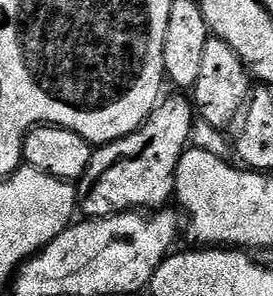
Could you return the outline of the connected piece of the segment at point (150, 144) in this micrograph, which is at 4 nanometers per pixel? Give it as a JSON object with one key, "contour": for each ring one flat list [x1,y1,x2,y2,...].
{"contour":[[176,94,180,96,172,96,163,101,146,117,144,124,140,128,134,129,134,131,128,136,124,136,121,140,115,140,109,144,99,145,93,151,90,158,90,166,86,170,86,174,78,181,78,208,85,217,99,218,101,216,113,216,116,212,127,212,129,210,159,210,169,203,173,199,176,191,176,167,178,162,182,158,182,154,189,147,188,139,192,136,192,120,194,121,194,105,187,95]]}

